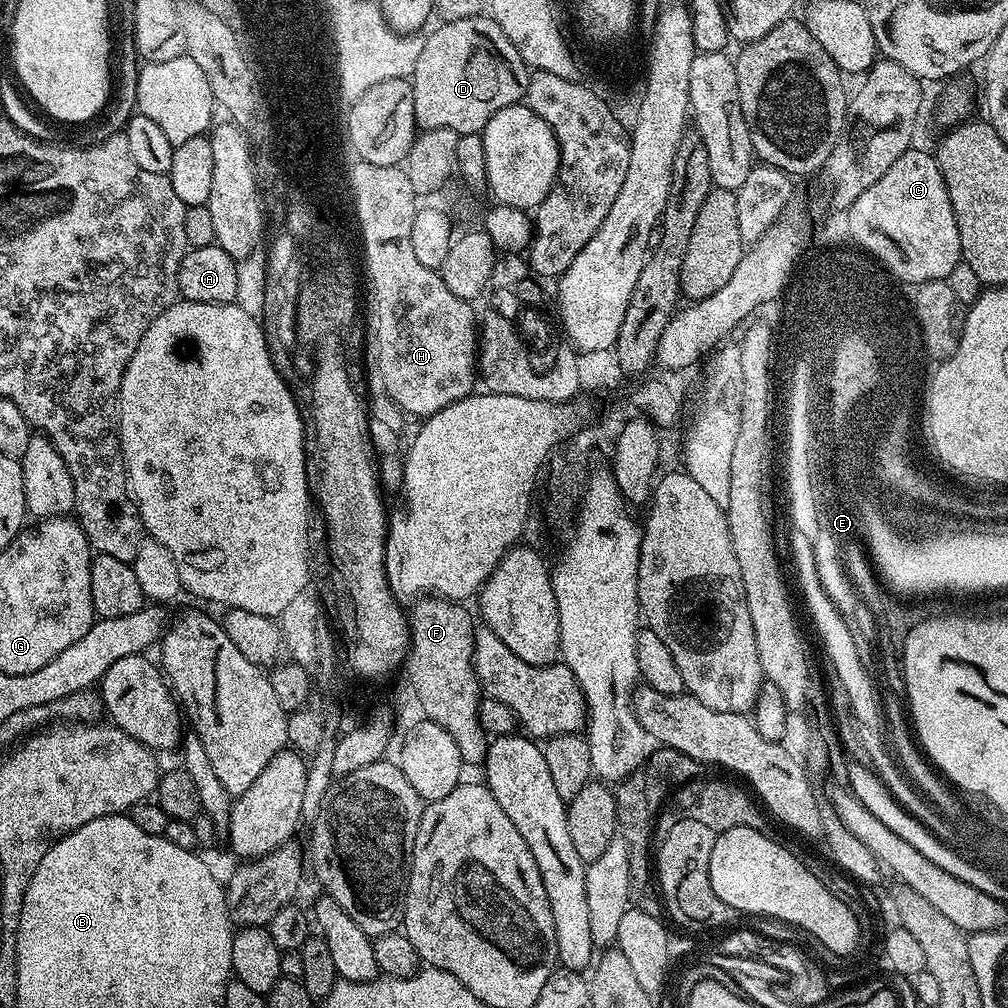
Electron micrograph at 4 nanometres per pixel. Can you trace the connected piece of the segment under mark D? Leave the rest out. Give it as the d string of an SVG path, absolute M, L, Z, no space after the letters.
M481 14L474 18L462 18L458 22L441 23L432 33L424 36L422 54L418 54L418 66L410 83L414 90L414 118L417 129L445 128L454 130L461 136L483 133L486 122L511 104L519 104L528 90L530 69L518 54L518 50L506 38L502 26L491 15Z

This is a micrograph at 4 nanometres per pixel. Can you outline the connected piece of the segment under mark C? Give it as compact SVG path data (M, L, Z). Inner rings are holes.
M912 146L908 151L902 153L898 160L886 170L886 174L883 174L882 178L874 182L869 189L862 191L857 200L846 209L846 221L851 225L851 236L855 247L861 252L867 252L893 281L899 282L901 280L904 284L912 284L911 286L919 286L931 280L947 280L950 270L954 270L954 266L962 263L958 222L954 218L954 206L950 206L950 194L946 194L946 182L942 178L942 170L931 151L919 152L916 148L916 146Z

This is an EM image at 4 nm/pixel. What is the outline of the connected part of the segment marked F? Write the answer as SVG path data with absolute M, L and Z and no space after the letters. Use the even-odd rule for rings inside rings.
M431 594L417 599L407 613L408 655L406 680L418 694L425 707L425 717L433 720L458 746L458 754L465 765L483 765L490 737L482 730L478 710L482 699L479 680L473 668L477 629L472 626L472 616L463 603L444 600Z

